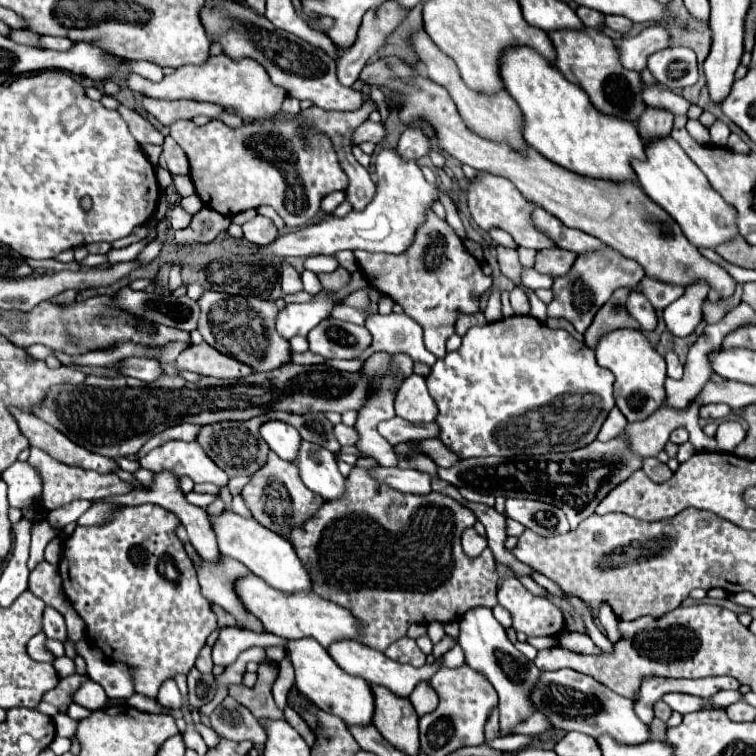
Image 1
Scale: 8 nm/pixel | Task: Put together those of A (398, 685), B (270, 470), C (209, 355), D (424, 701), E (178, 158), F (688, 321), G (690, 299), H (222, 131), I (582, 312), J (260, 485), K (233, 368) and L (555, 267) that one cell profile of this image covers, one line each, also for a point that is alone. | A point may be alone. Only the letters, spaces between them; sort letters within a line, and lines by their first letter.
A
B J
C K
D
E
F G
H
I
L

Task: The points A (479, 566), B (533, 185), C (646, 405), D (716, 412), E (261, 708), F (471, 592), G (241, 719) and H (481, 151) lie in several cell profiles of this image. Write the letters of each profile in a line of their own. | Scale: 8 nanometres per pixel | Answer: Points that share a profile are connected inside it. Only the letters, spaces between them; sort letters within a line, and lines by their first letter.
A F
B H
C
D
E
G

